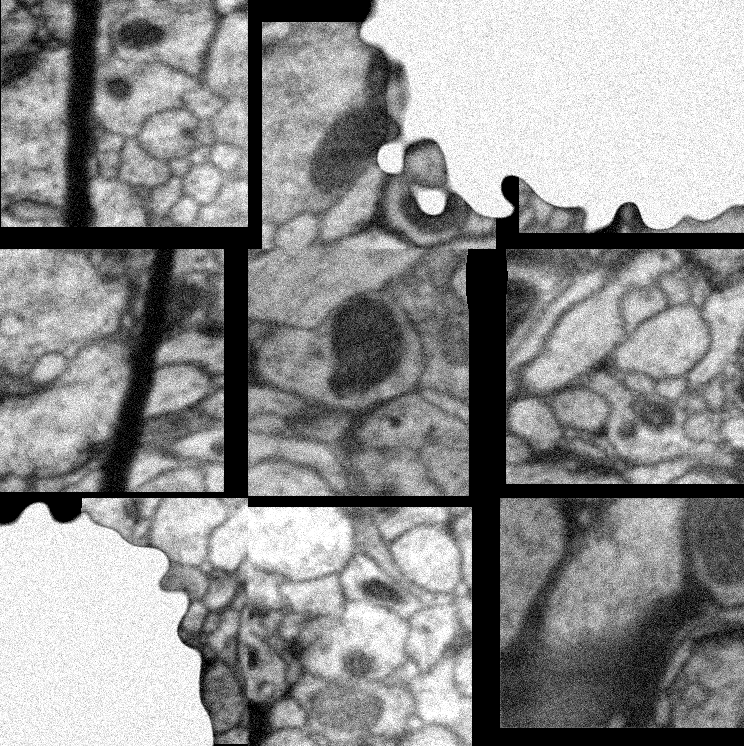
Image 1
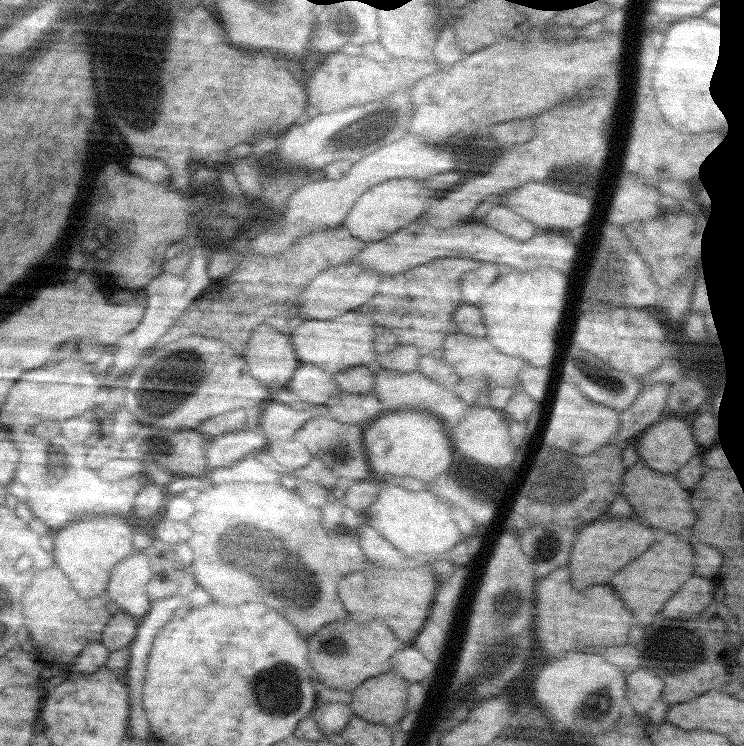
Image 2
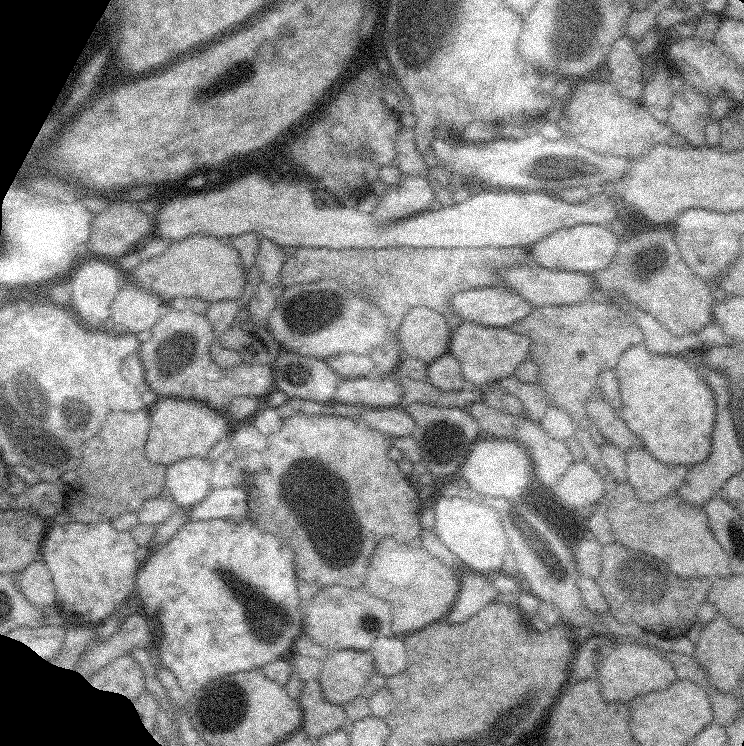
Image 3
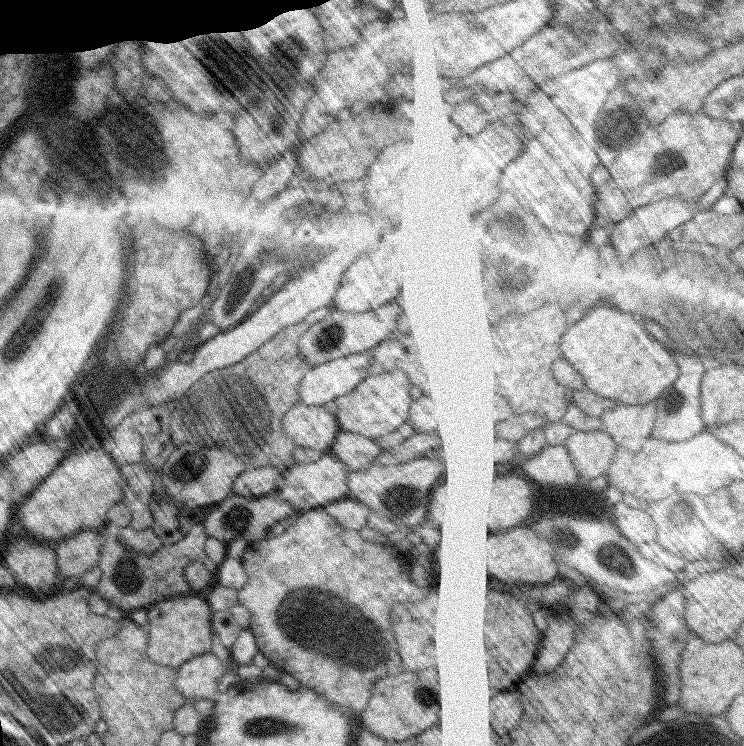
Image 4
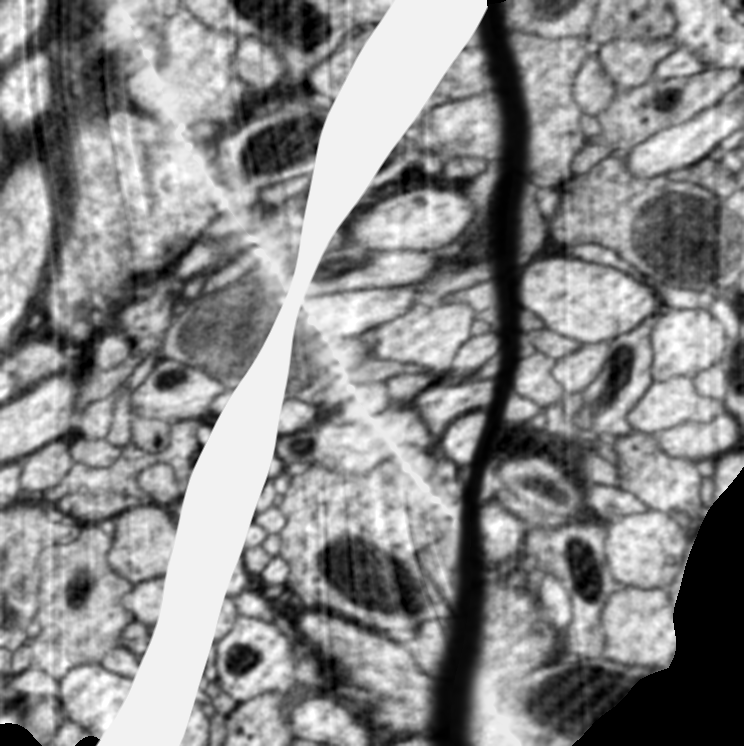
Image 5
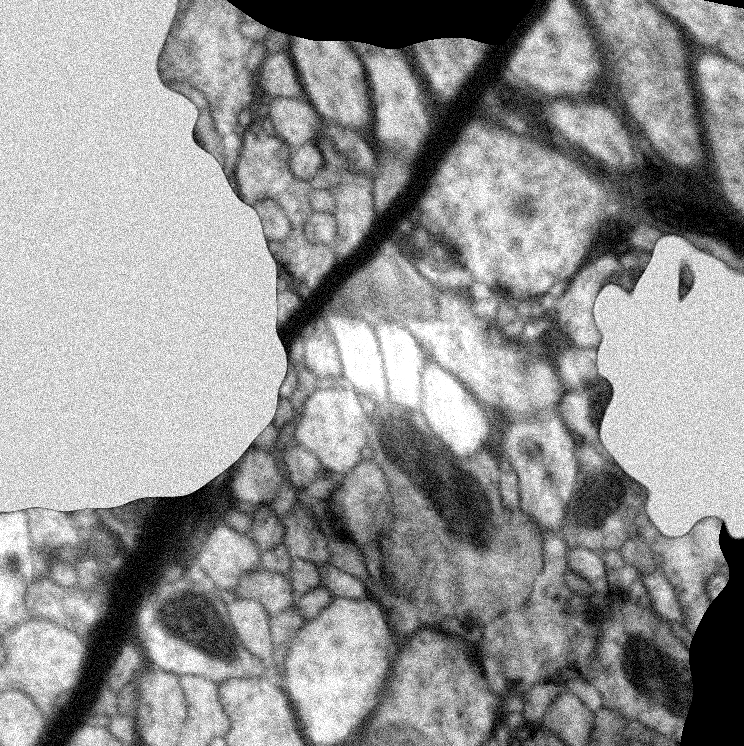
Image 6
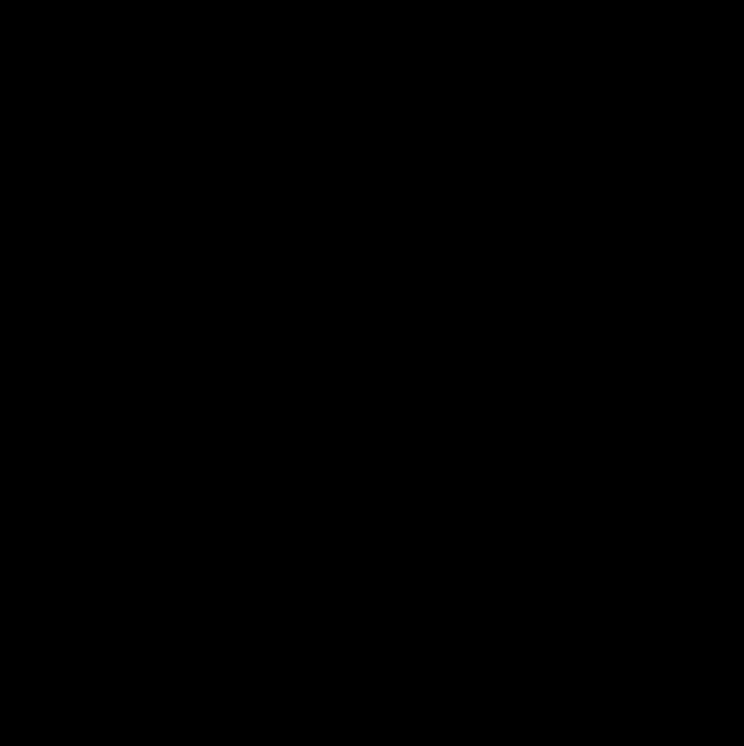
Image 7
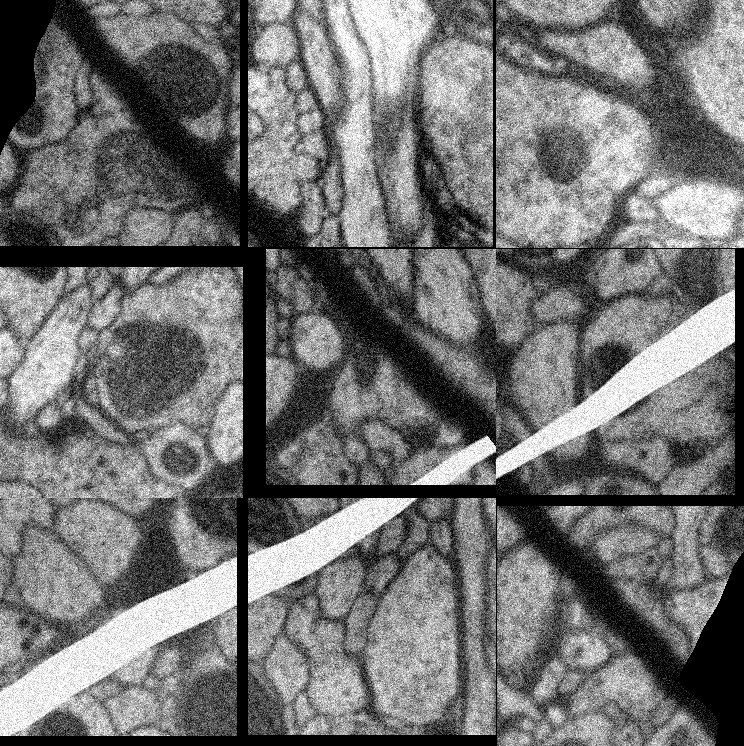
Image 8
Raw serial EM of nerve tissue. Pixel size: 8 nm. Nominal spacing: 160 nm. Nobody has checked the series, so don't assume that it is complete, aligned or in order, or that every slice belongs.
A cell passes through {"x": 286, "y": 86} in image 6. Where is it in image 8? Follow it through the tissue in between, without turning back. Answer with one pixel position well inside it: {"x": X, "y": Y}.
{"x": 272, "y": 1}

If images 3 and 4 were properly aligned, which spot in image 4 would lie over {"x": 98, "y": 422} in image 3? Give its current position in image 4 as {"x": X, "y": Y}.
{"x": 104, "y": 658}

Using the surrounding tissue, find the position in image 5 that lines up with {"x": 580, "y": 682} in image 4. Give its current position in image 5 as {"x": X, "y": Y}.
{"x": 492, "y": 615}

